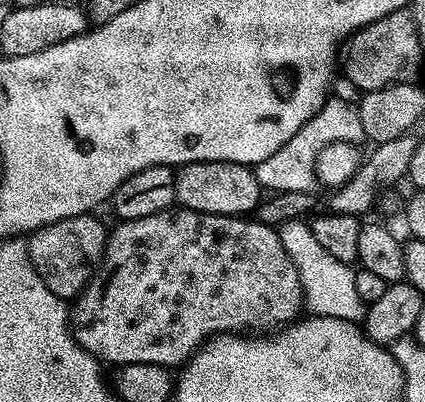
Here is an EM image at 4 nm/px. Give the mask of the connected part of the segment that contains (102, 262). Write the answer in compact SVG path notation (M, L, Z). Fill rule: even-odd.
M172 206L145 218L116 223L103 252L107 232L97 217L88 214L61 218L61 222L30 233L26 242L33 270L37 270L41 282L45 282L53 294L68 302L80 295L70 309L71 331L75 333L75 341L100 361L108 360L114 366L149 362L175 370L214 337L267 334L288 327L302 315L303 283L273 226L251 220L255 218L218 216Z

